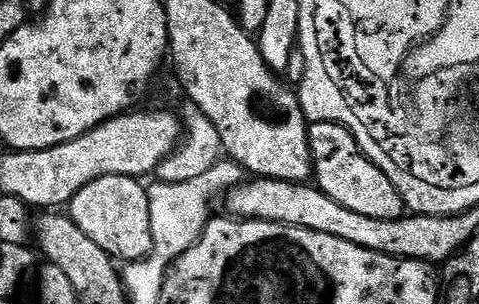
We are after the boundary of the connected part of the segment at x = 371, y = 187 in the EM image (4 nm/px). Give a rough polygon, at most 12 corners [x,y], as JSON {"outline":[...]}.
{"outline":[[338,123],[308,129],[315,186],[365,217],[403,197]]}

